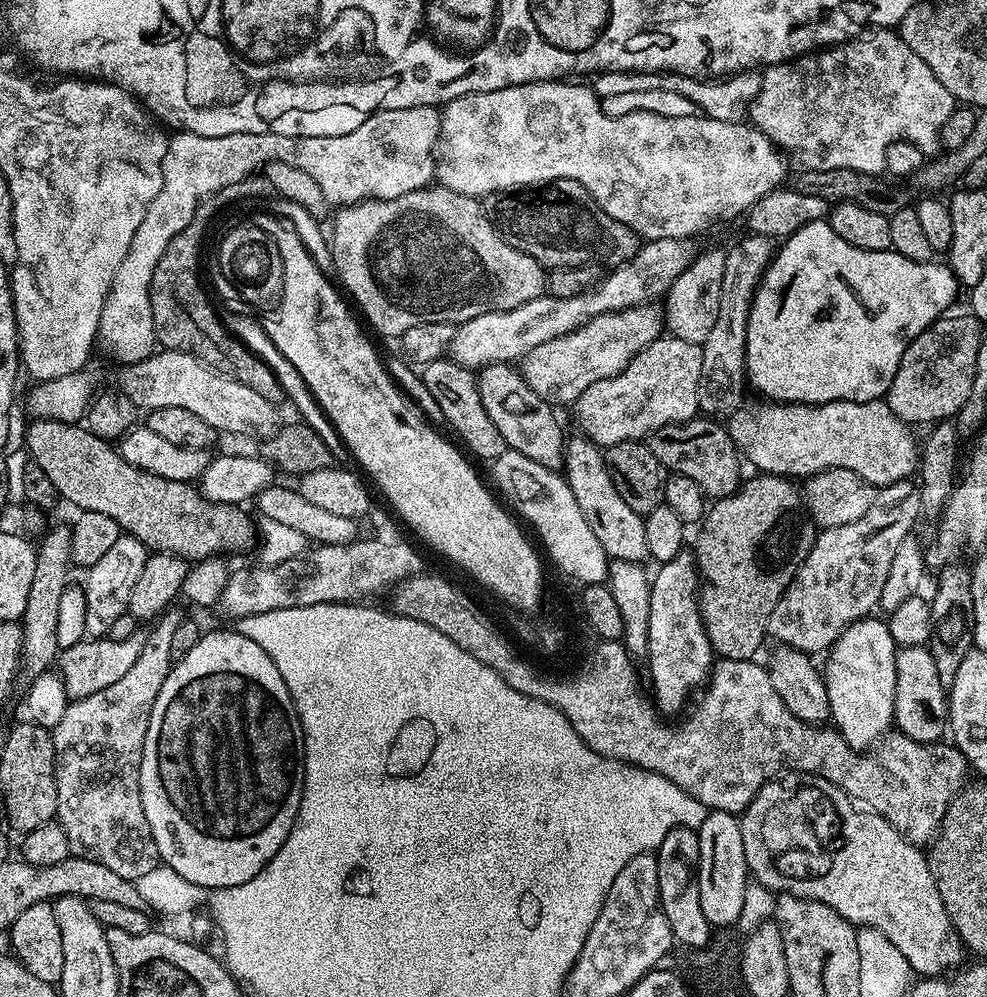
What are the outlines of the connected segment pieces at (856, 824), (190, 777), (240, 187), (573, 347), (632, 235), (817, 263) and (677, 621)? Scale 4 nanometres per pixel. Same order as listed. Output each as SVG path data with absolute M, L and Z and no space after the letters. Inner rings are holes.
M784 774L779 778L769 780L767 784L762 785L758 794L744 809L739 817L739 822L742 830L742 850L746 850L748 870L755 883L761 884L775 894L797 896L798 898L822 902L826 906L838 910L838 914L842 914L842 918L846 918L851 924L860 928L877 928L882 934L886 934L886 938L890 938L890 942L894 942L894 946L898 946L898 950L902 950L906 962L910 962L912 971L917 977L940 978L953 970L959 969L965 963L966 949L964 943L960 941L960 935L956 933L955 926L946 914L946 906L942 902L942 894L938 894L938 886L928 865L927 855L917 845L910 843L890 821L882 818L863 803L857 802L834 782L830 782L827 776L823 774Z
M205 631L198 646L194 646L190 654L173 663L166 682L162 682L162 690L158 690L154 710L150 710L150 726L146 730L146 746L140 767L142 810L146 810L150 834L154 838L161 861L167 867L178 870L178 874L182 874L186 882L196 884L205 890L242 886L242 882L250 882L254 874L268 867L274 854L282 850L282 842L286 842L300 809L300 792L304 788L304 762L298 755L302 748L302 736L299 731L294 730L294 726L299 723L296 707L290 698L290 690L286 690L286 682L282 682L278 666L270 662L270 654L266 654L266 650L258 646L258 642L250 642L250 638L246 638L241 632Z
M262 174L247 176L242 182L234 182L234 186L220 188L212 196L208 196L198 206L195 216L186 230L178 234L166 248L166 252L155 267L151 280L151 313L157 343L169 351L190 351L200 360L210 365L216 372L232 377L244 386L257 391L271 404L282 406L287 403L284 389L268 365L234 337L229 337L221 323L218 312L212 308L209 298L204 294L198 264L200 262L200 241L206 230L206 224L213 218L218 208L222 208L242 198L254 196L272 196L274 190L270 182Z
M649 302L641 304L639 308L607 312L595 316L570 334L562 334L550 342L542 342L542 346L532 348L523 357L525 382L553 406L575 405L586 386L594 386L594 382L602 382L602 378L618 374L642 349L650 346L650 342L660 339L660 312L656 306Z
M551 180L548 184L511 194L493 194L487 197L486 211L493 226L500 229L510 246L530 254L548 270L576 268L579 264L599 264L611 270L633 260L642 247L641 237L630 226L618 222L618 218L610 218L610 214L606 214L606 210L602 210L600 203L588 193L586 186L573 180Z
M827 219L815 220L806 226L802 226L797 232L783 241L784 244L775 249L772 261L769 262L764 277L756 287L756 293L750 306L750 318L746 326L746 358L744 366L746 369L746 380L761 392L763 399L768 402L779 402L781 404L825 404L826 402L870 402L887 397L890 382L894 382L894 374L898 374L898 362L902 362L902 354L910 346L918 334L927 330L935 320L940 319L949 311L948 308L956 300L956 288L958 281L956 273L948 267L947 263L933 262L932 260L911 260L902 254L891 250L886 252L875 252L874 250L858 250L858 246L850 246L834 234L834 230L828 225Z
M685 550L678 558L659 565L651 577L650 626L648 627L648 672L656 687L654 704L661 713L680 712L688 695L707 681L714 663L712 643L700 613L700 574L696 557Z

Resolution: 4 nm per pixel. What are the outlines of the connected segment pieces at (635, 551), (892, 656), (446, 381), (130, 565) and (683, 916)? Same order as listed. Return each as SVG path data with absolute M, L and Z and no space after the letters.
M583 434L575 435L569 435L564 445L563 471L578 502L578 510L582 510L582 518L586 518L590 530L594 530L594 538L602 542L602 550L608 555L609 561L644 564L649 559L644 516L630 510L630 505L624 501L622 494L618 494L618 486L614 486L614 478L610 478L608 463L604 461L600 445Z
M870 615L862 620L854 621L832 645L826 656L828 665L823 665L822 668L824 685L828 691L828 701L832 711L831 723L836 731L842 734L844 741L851 748L857 750L868 750L879 745L889 735L896 718L894 698L896 697L896 653L898 646L890 634L887 623L883 619L881 621L876 619L875 615Z
M441 358L423 365L418 373L422 382L430 390L431 397L438 402L439 409L444 415L444 424L456 431L455 439L473 457L476 455L480 460L491 462L509 451L506 438L502 438L502 433L498 430L498 426L494 426L490 414L486 414L486 406L482 406L482 394L478 390L478 376L473 369L462 366L451 358Z
M121 533L117 542L110 546L104 557L98 558L94 566L87 569L84 580L84 628L89 637L104 638L122 614L127 612L130 593L138 583L138 574L142 574L142 566L146 566L149 551L140 539Z
M677 826L662 838L660 847L654 852L658 862L658 890L660 905L670 922L673 941L685 944L685 949L701 948L713 939L714 928L702 914L702 897L698 894L698 870L700 869L700 833L694 828Z

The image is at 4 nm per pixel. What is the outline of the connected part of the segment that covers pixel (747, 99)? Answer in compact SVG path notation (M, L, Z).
M756 70L739 73L721 79L719 82L709 82L704 78L683 76L677 72L601 72L595 77L594 91L603 98L614 94L633 93L635 91L666 91L670 94L680 94L696 104L703 115L715 120L735 120L745 115L746 109L756 99L760 89L761 73Z

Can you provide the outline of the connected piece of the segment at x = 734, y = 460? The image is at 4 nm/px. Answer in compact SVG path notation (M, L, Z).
M693 418L684 420L681 424L667 424L651 432L646 437L646 443L650 454L654 454L654 458L658 458L658 462L662 462L669 473L686 474L686 478L691 478L693 482L698 482L698 486L702 486L705 497L719 498L729 496L740 488L742 483L742 475L740 476L741 453L733 442L727 427L715 419Z

